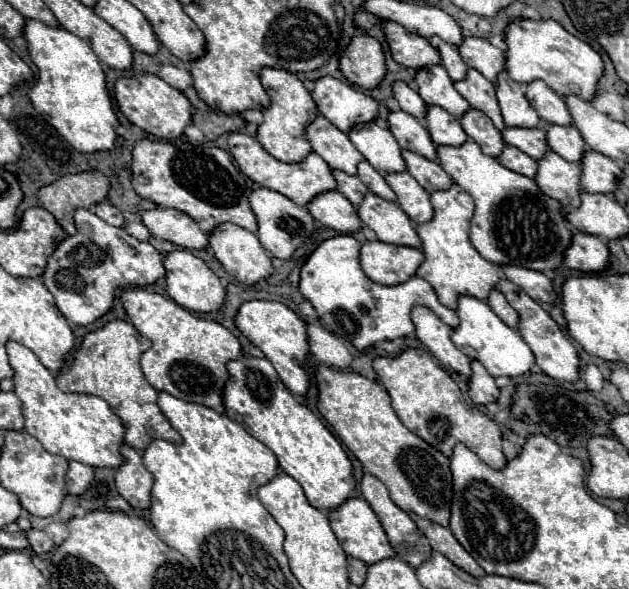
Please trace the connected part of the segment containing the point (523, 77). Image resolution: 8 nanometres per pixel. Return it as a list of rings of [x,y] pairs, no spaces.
[[[517,20],[513,24],[509,24],[507,28],[507,36],[505,42],[509,46],[507,52],[507,72],[515,82],[521,84],[529,84],[533,80],[543,80],[557,96],[577,96],[585,102],[591,102],[597,94],[597,84],[599,78],[603,76],[603,60],[599,56],[599,52],[595,52],[587,42],[575,38],[573,34],[569,34],[559,22],[555,20]]]

